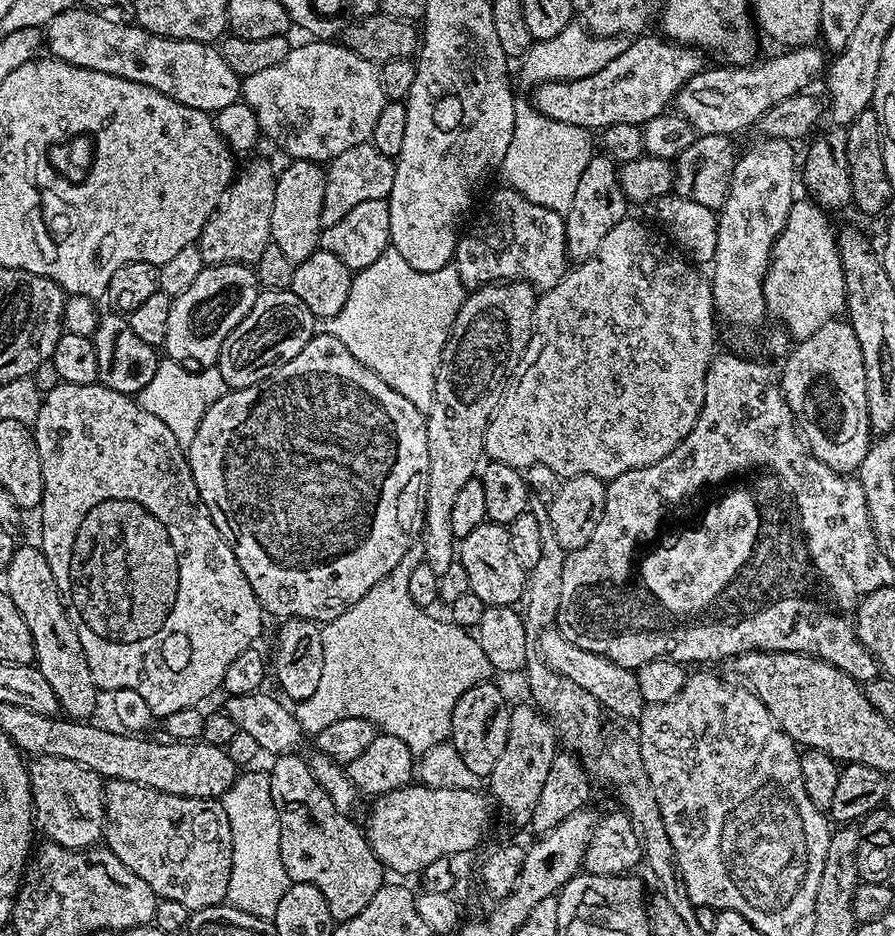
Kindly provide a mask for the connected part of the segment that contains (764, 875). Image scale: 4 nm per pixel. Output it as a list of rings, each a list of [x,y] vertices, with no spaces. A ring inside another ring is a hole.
[[[696,672],[687,677],[678,694],[669,701],[661,704],[649,703],[641,712],[638,721],[640,734],[638,741],[642,752],[642,762],[645,763],[646,772],[650,778],[650,786],[653,787],[655,798],[657,798],[658,809],[661,811],[662,821],[665,822],[666,832],[670,843],[674,846],[676,855],[676,867],[679,869],[679,877],[684,881],[688,891],[690,902],[695,906],[716,907],[716,900],[720,904],[729,904],[730,910],[736,911],[736,904],[732,904],[732,896],[736,900],[748,900],[760,916],[780,916],[780,913],[804,912],[808,908],[808,916],[816,913],[818,902],[818,882],[822,882],[822,870],[826,862],[825,848],[830,846],[830,820],[821,809],[816,807],[806,790],[806,782],[803,781],[801,760],[801,749],[791,736],[785,734],[784,729],[776,723],[776,719],[770,714],[768,707],[757,698],[751,687],[739,688],[736,684],[727,684],[720,676],[712,672]],[[716,888],[732,888],[732,892],[720,892],[716,896]]]

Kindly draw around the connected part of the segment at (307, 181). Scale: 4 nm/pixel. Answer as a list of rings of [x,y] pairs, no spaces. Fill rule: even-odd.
[[[314,162],[310,168],[300,168],[300,176],[296,176],[296,168],[289,163],[279,173],[276,182],[276,197],[274,198],[274,214],[270,214],[271,243],[278,246],[289,265],[300,264],[310,254],[320,248],[322,231],[322,202],[326,194],[325,169]],[[296,180],[300,180],[300,204],[296,204]]]

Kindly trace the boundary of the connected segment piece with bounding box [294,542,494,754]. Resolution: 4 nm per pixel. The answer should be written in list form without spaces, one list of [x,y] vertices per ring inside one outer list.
[[[414,542],[386,579],[375,584],[341,616],[334,616],[323,625],[322,679],[318,681],[318,690],[314,690],[308,700],[299,701],[294,708],[296,723],[305,733],[326,730],[326,726],[330,726],[330,722],[338,722],[338,718],[362,718],[376,725],[383,735],[402,738],[413,754],[428,752],[451,737],[452,711],[458,698],[462,698],[462,694],[475,684],[491,677],[488,675],[493,675],[494,669],[475,635],[457,628],[447,619],[428,616],[432,614],[412,601],[410,574],[414,574],[416,567],[423,563],[424,545]]]

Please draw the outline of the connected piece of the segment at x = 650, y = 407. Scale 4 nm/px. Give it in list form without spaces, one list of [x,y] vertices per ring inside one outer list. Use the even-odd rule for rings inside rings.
[[[625,218],[618,222],[618,226],[614,226],[614,230],[610,230],[610,234],[606,234],[602,246],[598,246],[596,253],[577,267],[580,268],[577,272],[569,271],[555,288],[547,289],[539,297],[532,341],[522,353],[522,360],[525,360],[524,369],[521,370],[520,377],[518,372],[511,381],[503,400],[496,407],[496,413],[492,415],[492,421],[488,423],[484,439],[484,456],[489,461],[521,470],[527,470],[531,464],[541,464],[550,466],[550,470],[554,470],[554,474],[561,478],[590,474],[607,482],[618,474],[626,474],[626,470],[638,470],[658,463],[684,443],[702,410],[706,370],[714,355],[712,347],[716,344],[718,320],[712,306],[712,285],[709,277],[705,273],[703,276],[700,273],[703,271],[695,263],[687,264],[679,256],[681,253],[663,235],[661,236],[650,225],[643,224],[640,220]]]

